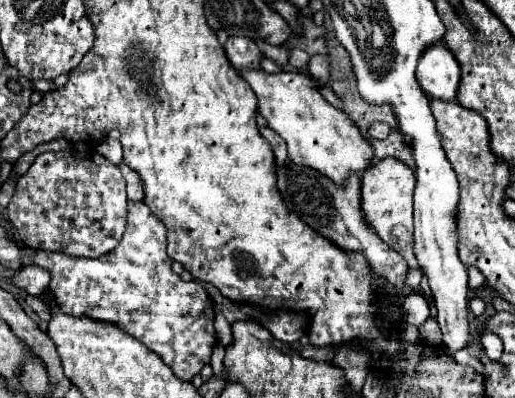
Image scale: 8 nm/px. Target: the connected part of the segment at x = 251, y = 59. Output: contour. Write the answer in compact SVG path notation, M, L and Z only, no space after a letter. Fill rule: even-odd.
M228 37L228 41L224 43L224 51L226 51L226 57L228 61L240 71L244 67L250 67L250 69L256 69L260 67L260 59L262 59L262 53L258 49L258 45L248 39L248 37Z

